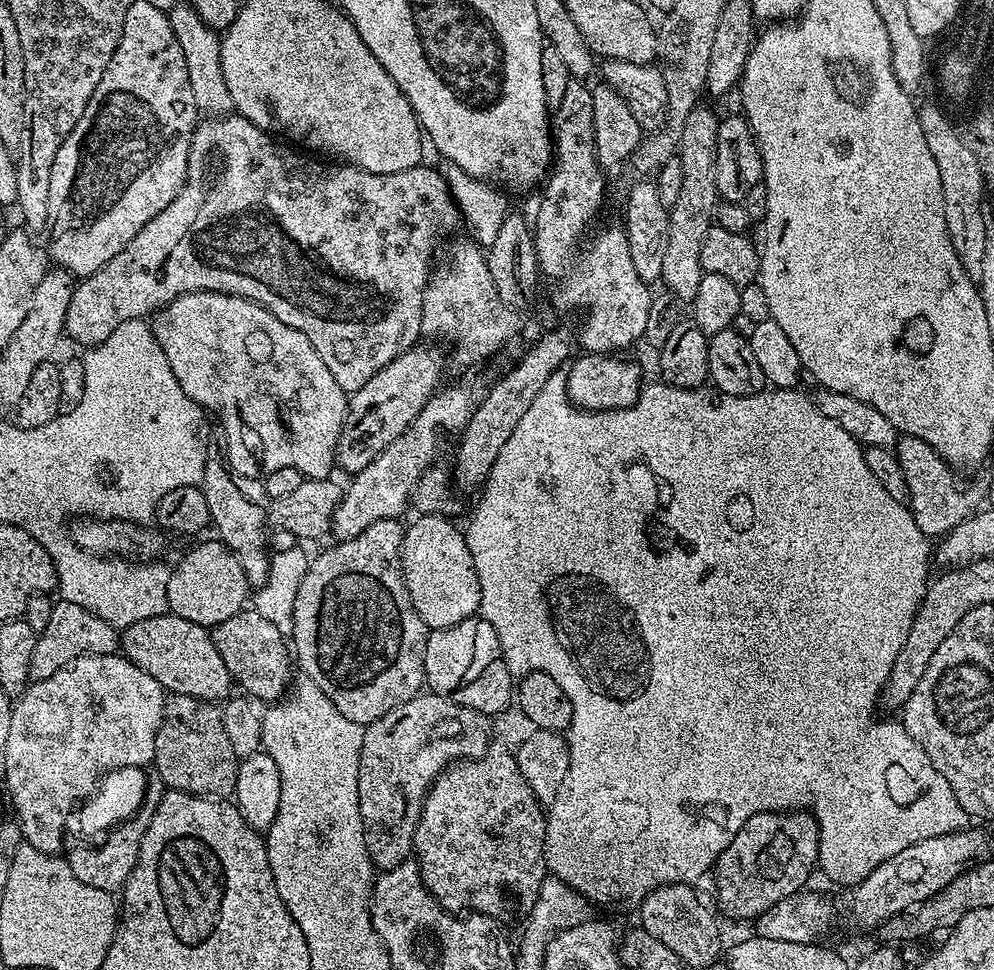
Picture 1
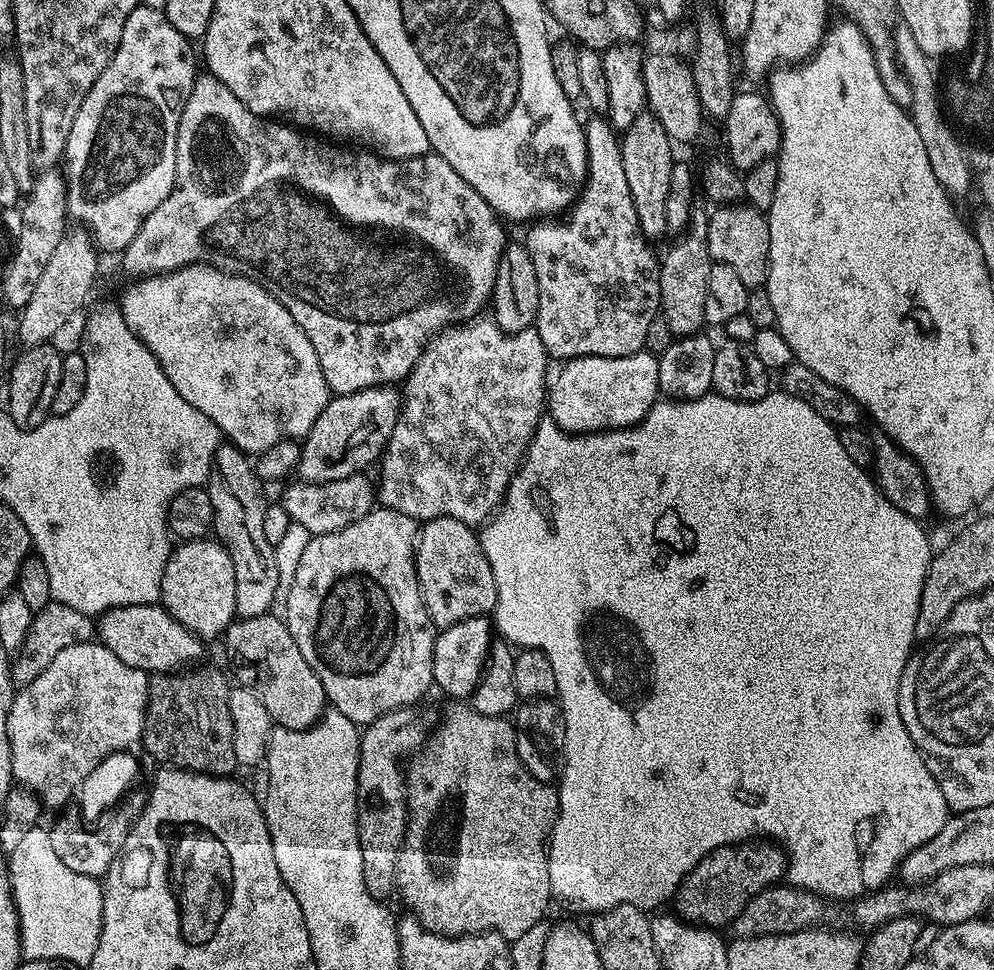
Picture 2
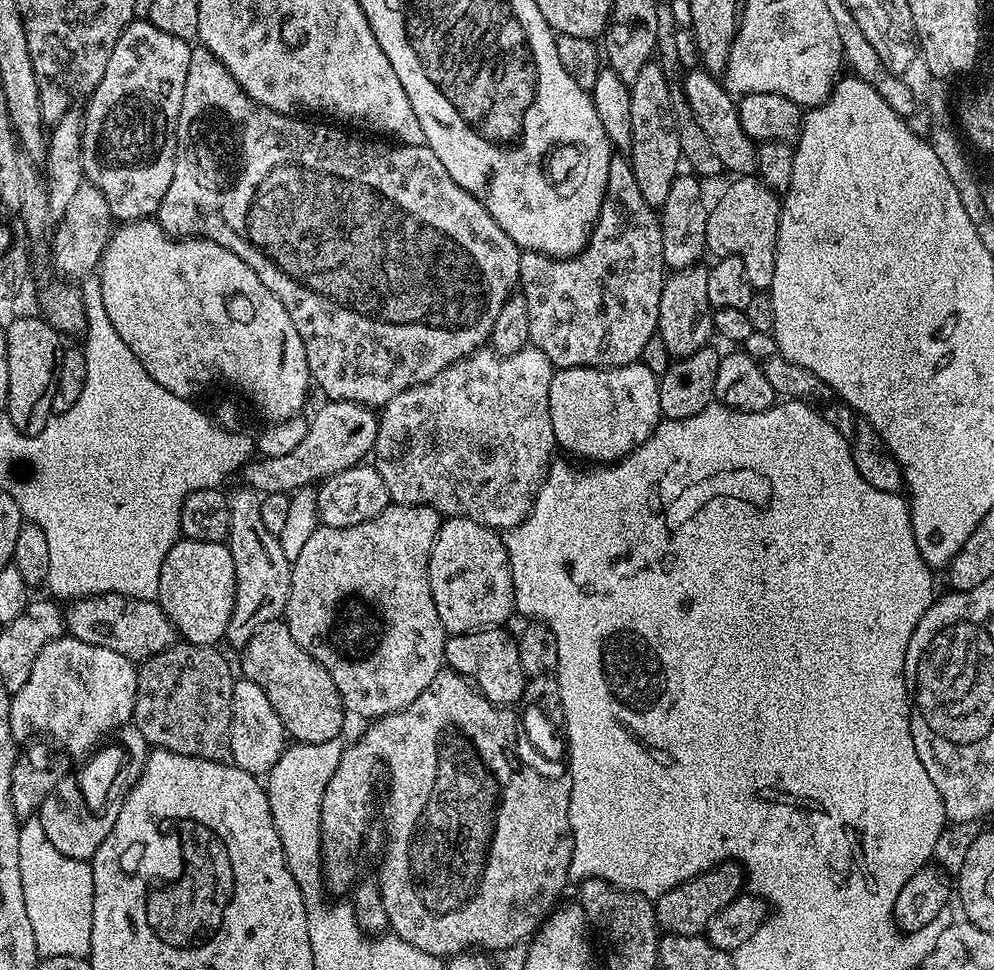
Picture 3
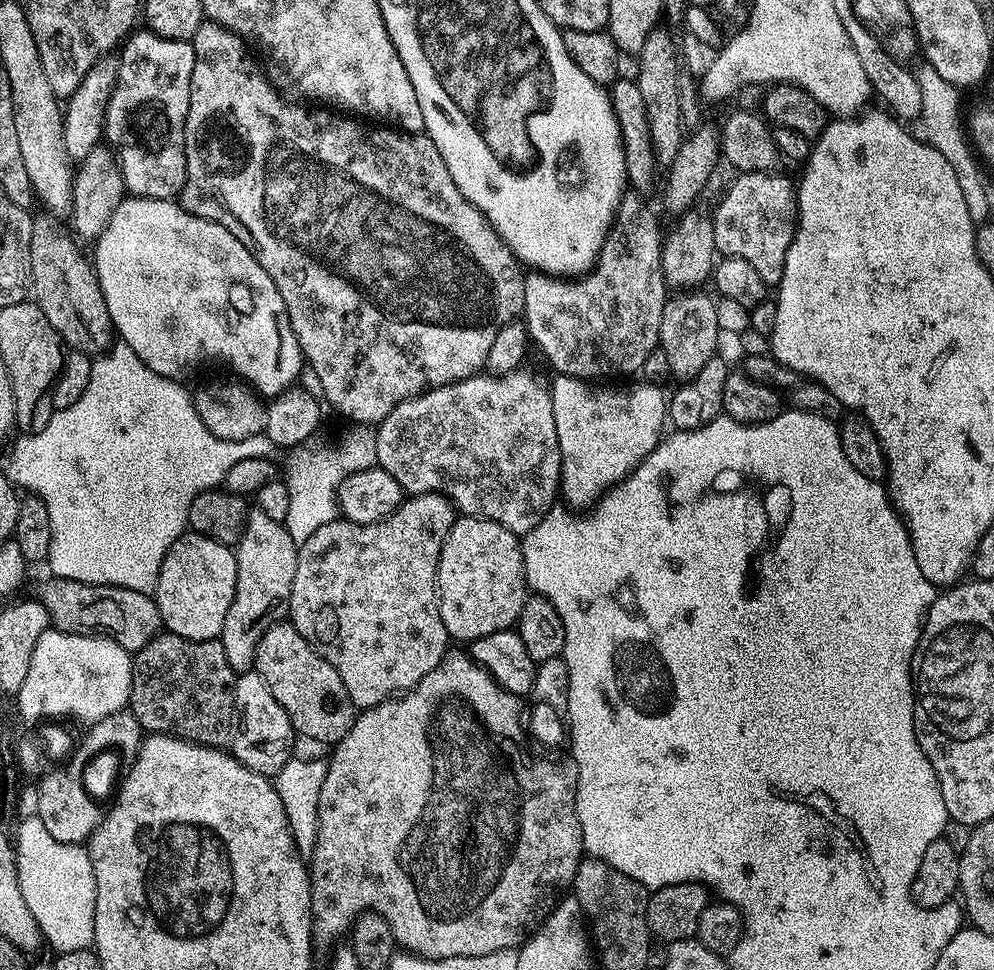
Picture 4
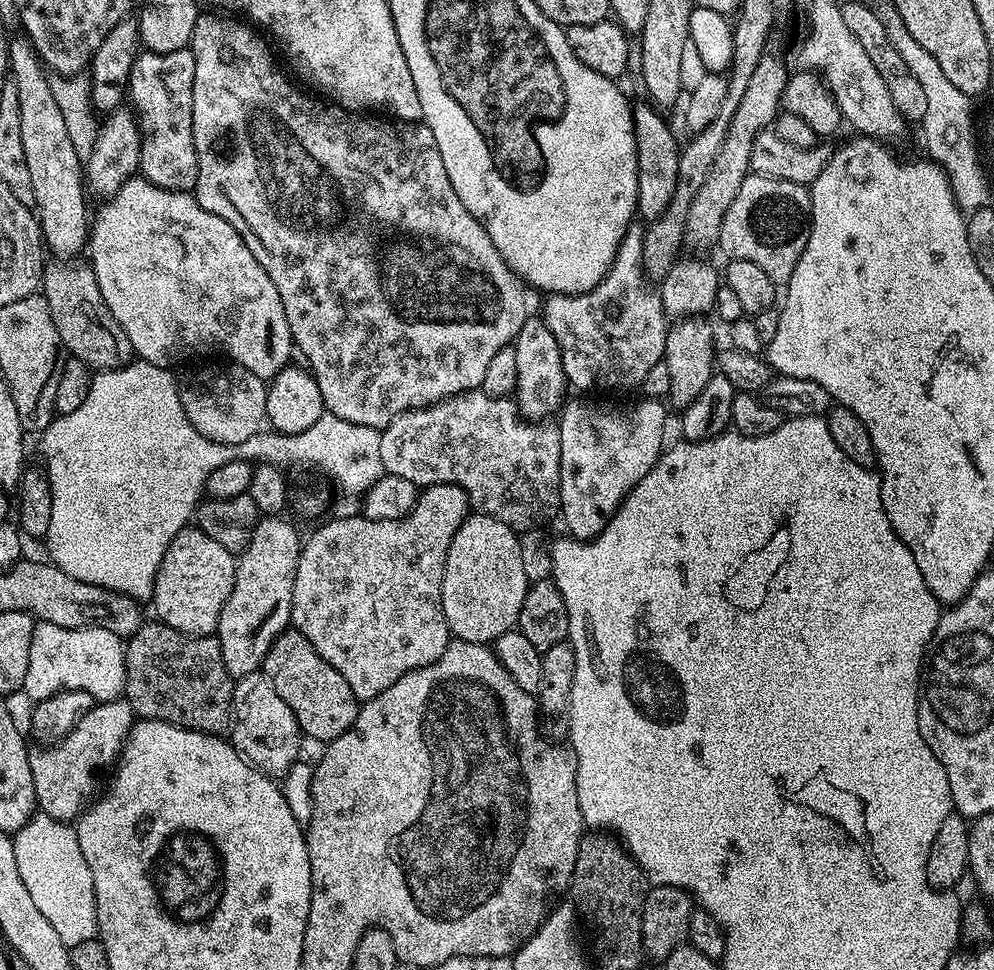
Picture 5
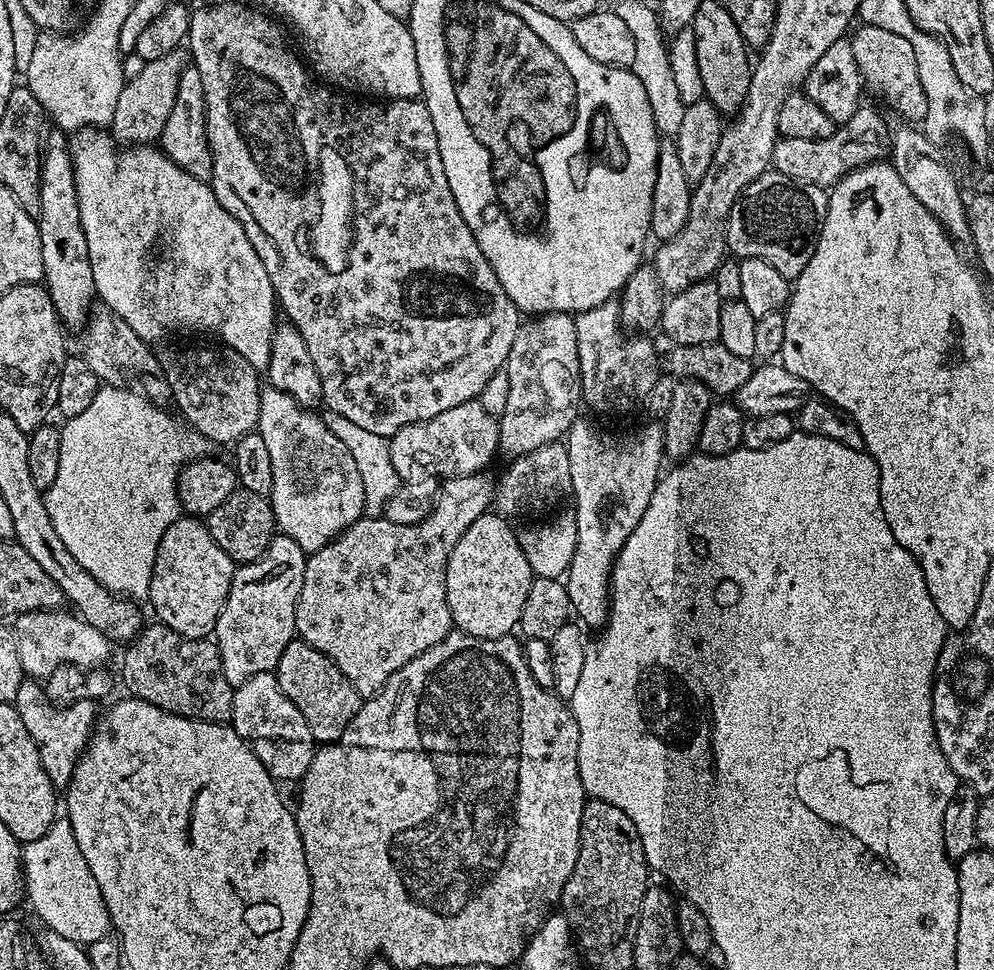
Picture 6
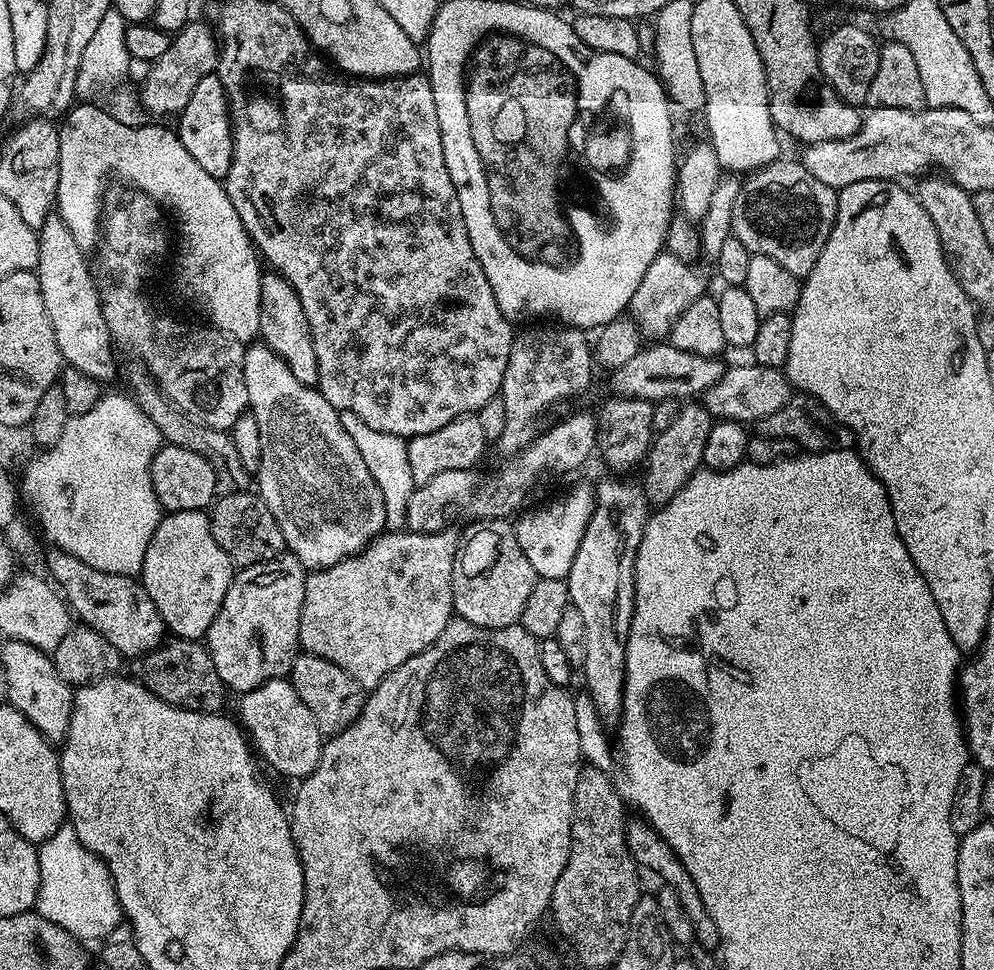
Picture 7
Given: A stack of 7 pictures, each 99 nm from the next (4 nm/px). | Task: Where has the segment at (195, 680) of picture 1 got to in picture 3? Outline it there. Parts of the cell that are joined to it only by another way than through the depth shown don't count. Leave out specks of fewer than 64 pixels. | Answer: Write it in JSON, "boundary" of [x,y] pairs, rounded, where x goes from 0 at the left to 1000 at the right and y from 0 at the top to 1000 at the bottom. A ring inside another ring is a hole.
{"boundary":[[[114,610],[71,620],[64,631],[64,641],[67,655],[95,666],[107,666],[107,670],[115,670],[115,674],[123,674],[134,682],[144,682],[175,662],[173,642],[157,619],[131,616]]]}

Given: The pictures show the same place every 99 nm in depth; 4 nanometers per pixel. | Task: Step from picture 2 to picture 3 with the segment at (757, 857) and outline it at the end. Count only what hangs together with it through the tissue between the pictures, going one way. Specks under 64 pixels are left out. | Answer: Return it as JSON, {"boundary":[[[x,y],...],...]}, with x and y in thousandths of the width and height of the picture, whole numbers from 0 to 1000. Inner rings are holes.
{"boundary":[[[739,889],[721,891],[713,899],[702,901],[698,905],[688,907],[682,913],[672,915],[670,922],[659,925],[660,952],[671,964],[686,963],[702,965],[714,951],[714,946],[726,938],[740,924],[745,923],[749,914],[748,896]]]}

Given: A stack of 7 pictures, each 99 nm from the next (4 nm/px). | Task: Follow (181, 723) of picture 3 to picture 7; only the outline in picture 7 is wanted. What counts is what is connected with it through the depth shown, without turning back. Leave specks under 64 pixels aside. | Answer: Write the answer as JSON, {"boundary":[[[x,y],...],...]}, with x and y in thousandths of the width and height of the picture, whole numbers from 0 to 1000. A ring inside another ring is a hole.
{"boundary":[[[180,658],[166,659],[155,670],[136,677],[132,696],[151,715],[163,720],[176,730],[186,730],[196,734],[224,735],[225,716],[227,710],[223,699],[219,699],[219,691],[215,691],[213,675],[204,663],[195,660],[182,660]]]}

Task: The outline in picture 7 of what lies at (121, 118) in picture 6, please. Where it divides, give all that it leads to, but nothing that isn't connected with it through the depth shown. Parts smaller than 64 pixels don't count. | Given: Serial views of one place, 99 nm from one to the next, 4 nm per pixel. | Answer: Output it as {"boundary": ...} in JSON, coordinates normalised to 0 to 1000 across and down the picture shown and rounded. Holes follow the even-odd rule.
{"boundary":[[[190,23],[173,37],[173,46],[163,56],[163,60],[152,63],[149,79],[145,88],[139,91],[139,102],[146,116],[154,115],[154,121],[165,122],[179,118],[191,105],[191,97],[197,84],[204,78],[212,78],[217,73],[219,65],[219,37],[212,28],[205,25]]]}

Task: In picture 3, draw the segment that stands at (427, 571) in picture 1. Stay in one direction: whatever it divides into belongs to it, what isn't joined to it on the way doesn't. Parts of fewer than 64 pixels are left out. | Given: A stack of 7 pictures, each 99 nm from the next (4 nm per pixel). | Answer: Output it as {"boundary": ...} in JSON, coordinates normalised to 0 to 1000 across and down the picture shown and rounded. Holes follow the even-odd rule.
{"boundary":[[[468,532],[450,533],[433,567],[431,595],[441,637],[445,637],[451,656],[501,647],[510,644],[510,639],[517,635],[519,618],[511,569],[504,549],[498,544],[491,544]]]}

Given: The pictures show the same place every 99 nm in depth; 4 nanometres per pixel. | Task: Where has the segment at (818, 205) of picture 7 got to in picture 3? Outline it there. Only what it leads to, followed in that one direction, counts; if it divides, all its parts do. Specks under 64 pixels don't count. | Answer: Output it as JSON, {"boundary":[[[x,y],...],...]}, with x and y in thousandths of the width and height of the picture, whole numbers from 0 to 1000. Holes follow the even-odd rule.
{"boundary":[[[740,184],[737,185],[737,190],[721,204],[712,216],[712,228],[710,229],[710,249],[712,251],[711,259],[717,260],[717,265],[723,266],[726,264],[741,264],[746,266],[746,274],[751,277],[751,287],[755,291],[758,299],[773,299],[776,298],[779,291],[779,266],[781,265],[781,246],[783,245],[783,233],[785,232],[785,211],[786,203],[782,199],[776,198],[773,193],[764,184]]]}

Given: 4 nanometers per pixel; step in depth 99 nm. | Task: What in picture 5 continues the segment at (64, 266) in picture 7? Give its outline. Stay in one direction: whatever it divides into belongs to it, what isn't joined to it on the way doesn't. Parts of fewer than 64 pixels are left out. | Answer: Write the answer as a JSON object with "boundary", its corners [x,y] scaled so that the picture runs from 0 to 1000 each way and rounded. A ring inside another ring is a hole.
{"boundary":[[[23,35],[14,36],[9,40],[8,43],[8,68],[10,71],[10,77],[12,77],[16,82],[16,88],[18,89],[18,110],[22,113],[22,155],[26,155],[26,172],[30,174],[30,188],[34,192],[34,204],[36,205],[35,213],[38,215],[38,226],[40,229],[40,240],[44,242],[44,251],[46,253],[47,259],[51,261],[53,265],[71,269],[80,259],[86,259],[87,253],[91,247],[91,219],[89,223],[89,210],[85,207],[85,202],[87,203],[87,177],[82,172],[81,167],[78,165],[77,159],[74,157],[74,149],[70,146],[70,140],[66,136],[65,122],[62,122],[62,116],[58,111],[58,107],[54,103],[54,97],[51,95],[51,89],[49,87],[49,79],[46,77],[46,72],[42,67],[42,63],[36,56],[35,49],[33,49],[31,43],[29,43],[27,37]]]}

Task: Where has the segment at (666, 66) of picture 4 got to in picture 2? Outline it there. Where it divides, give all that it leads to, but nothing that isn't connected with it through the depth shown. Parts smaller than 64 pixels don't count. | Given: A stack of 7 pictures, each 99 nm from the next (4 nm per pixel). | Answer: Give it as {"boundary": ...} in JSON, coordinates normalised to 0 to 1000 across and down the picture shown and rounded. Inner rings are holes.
{"boundary":[[[649,113],[642,122],[638,122],[638,130],[627,133],[623,146],[626,175],[630,175],[630,189],[634,191],[634,204],[638,204],[642,233],[646,233],[646,241],[653,248],[660,249],[664,242],[672,239],[670,200],[674,200],[678,145],[670,138],[666,126],[662,126],[655,114]]]}

